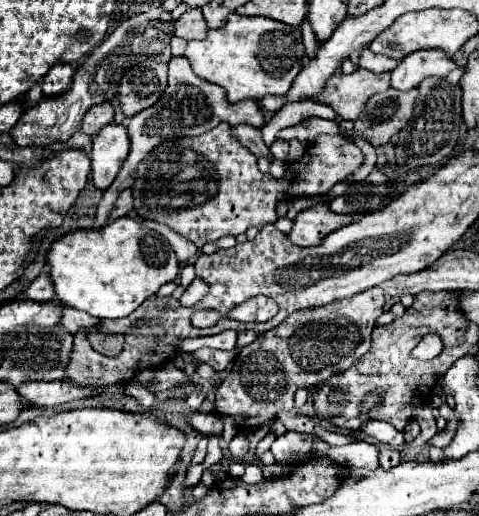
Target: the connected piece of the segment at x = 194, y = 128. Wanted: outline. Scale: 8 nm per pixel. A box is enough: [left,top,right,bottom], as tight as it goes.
[95,57,265,227]

